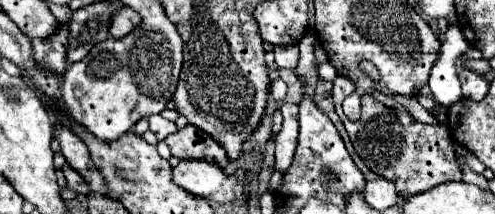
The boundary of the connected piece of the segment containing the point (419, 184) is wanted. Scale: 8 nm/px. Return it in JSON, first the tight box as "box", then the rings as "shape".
{"box":[342,96,462,198],"shape":[[[372,96],[362,98],[360,120],[342,122],[356,154],[364,160],[364,164],[372,172],[394,182],[396,190],[404,198],[422,194],[444,182],[462,180],[462,168],[458,166],[450,134],[444,126],[424,126],[404,110],[392,110],[382,102],[374,102]]]}

